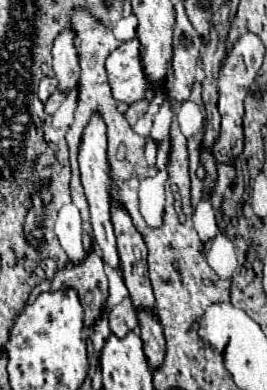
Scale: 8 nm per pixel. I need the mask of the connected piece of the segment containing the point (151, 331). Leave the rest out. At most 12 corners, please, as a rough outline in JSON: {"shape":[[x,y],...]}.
{"shape":[[137,311],[145,357],[155,371],[165,359],[161,323]]}

